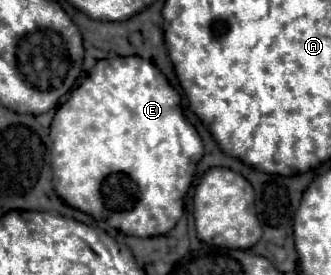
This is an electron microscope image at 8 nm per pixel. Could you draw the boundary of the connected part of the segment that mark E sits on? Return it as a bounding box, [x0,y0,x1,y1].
[51,55,203,237]

